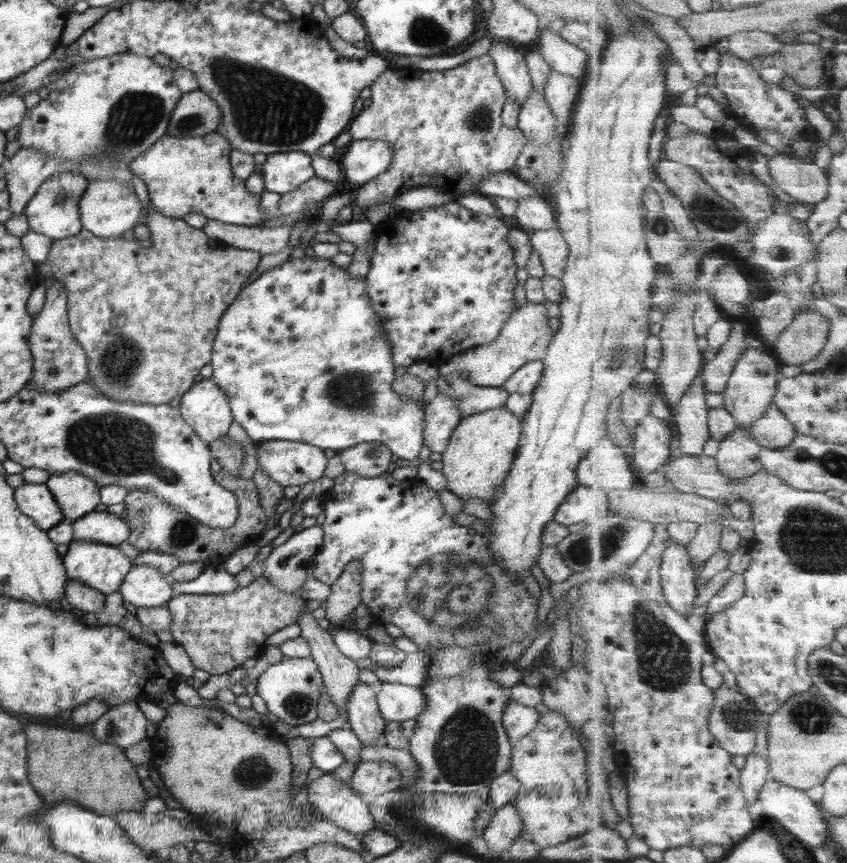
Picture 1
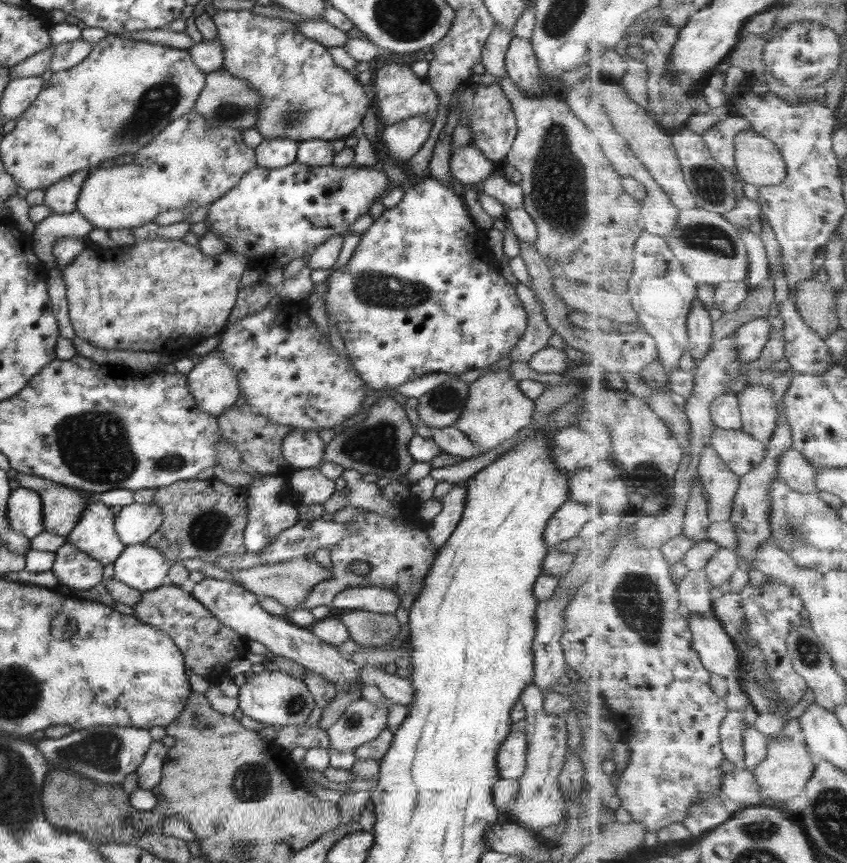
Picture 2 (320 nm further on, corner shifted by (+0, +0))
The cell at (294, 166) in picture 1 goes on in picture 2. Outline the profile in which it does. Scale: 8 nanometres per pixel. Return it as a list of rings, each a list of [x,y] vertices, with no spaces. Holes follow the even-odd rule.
[[[288,138],[262,139],[254,148],[256,166],[269,169],[291,164],[296,160],[297,145]]]

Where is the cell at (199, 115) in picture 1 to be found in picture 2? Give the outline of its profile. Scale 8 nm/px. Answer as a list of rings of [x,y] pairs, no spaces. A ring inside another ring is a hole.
[[[225,70],[209,72],[205,75],[205,84],[201,89],[193,109],[214,127],[231,127],[242,130],[254,128],[257,120],[260,94],[249,82],[235,78]]]

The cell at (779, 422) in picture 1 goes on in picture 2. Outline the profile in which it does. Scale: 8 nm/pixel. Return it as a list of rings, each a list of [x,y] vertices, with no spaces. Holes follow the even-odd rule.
[[[793,446],[789,450],[785,450],[779,459],[779,463],[780,476],[793,490],[805,494],[818,491],[816,486],[817,468],[809,463],[799,450]]]

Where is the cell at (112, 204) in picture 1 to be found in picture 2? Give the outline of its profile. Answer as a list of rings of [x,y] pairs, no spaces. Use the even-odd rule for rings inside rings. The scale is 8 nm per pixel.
[[[189,109],[153,135],[153,138],[133,155],[130,163],[99,168],[89,173],[77,196],[76,212],[79,212],[94,228],[105,231],[135,228],[151,223],[157,215],[167,211],[181,210],[189,214],[208,206],[223,193],[237,186],[241,176],[255,166],[254,150],[243,143],[241,130],[211,126],[205,118],[195,112],[195,109]]]

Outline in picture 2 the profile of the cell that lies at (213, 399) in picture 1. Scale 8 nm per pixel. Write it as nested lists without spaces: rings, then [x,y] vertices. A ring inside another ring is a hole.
[[[213,350],[192,366],[186,385],[197,406],[215,418],[240,396],[235,371]]]

